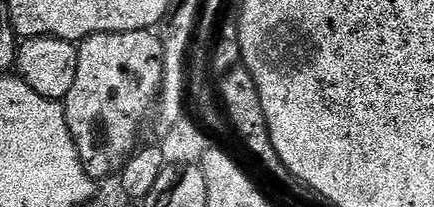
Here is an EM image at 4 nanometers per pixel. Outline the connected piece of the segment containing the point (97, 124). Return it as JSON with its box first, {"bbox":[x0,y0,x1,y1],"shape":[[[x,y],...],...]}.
{"bbox":[63,28,163,182],"shape":[[[146,28],[128,32],[98,32],[82,41],[78,50],[77,82],[73,82],[73,90],[69,90],[63,109],[81,166],[92,180],[102,182],[122,172],[132,152],[136,151],[135,139],[139,136],[143,119],[147,115],[148,119],[156,107],[163,77],[163,42],[154,31]]]}

